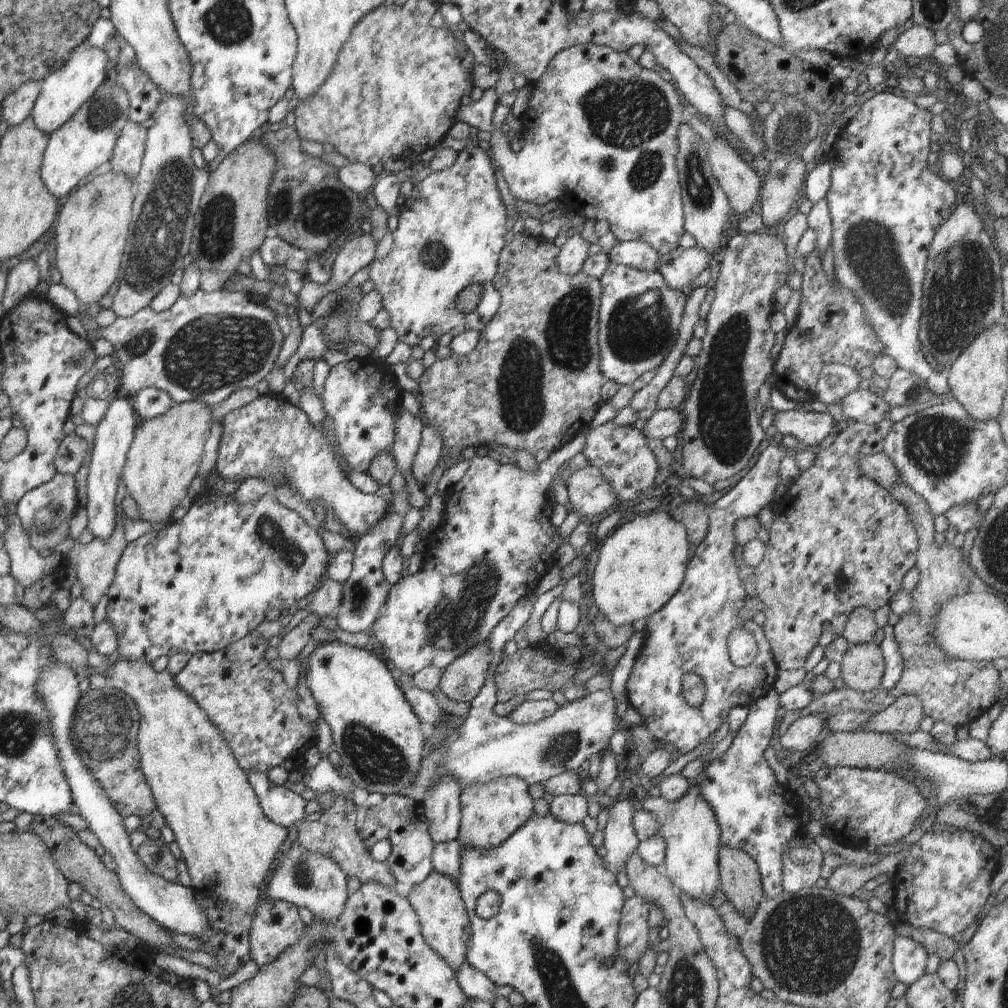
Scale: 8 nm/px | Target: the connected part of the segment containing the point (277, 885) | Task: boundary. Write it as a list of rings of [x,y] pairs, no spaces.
[[[298,840],[292,843],[288,853],[279,857],[280,864],[275,864],[272,880],[267,884],[267,892],[276,900],[286,901],[299,909],[308,908],[312,916],[334,926],[342,914],[348,892],[347,874],[333,858],[320,853],[311,853]]]

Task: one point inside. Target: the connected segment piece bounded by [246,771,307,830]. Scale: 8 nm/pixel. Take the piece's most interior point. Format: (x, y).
(282, 806)

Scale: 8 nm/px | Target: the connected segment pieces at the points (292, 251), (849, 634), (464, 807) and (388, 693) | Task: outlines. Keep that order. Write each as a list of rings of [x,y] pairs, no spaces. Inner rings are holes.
[[[266,237],[259,248],[262,260],[273,269],[294,270],[302,275],[306,274],[309,256],[305,250],[288,244],[282,237]]]
[[[866,607],[855,608],[848,617],[841,636],[850,645],[874,643],[874,634],[877,630],[874,613]]]
[[[517,776],[498,777],[485,783],[470,783],[462,788],[459,803],[461,823],[457,841],[462,848],[494,848],[508,840],[510,835],[534,815],[533,798],[525,780]]]
[[[338,640],[333,643],[320,643],[311,653],[308,662],[310,670],[306,672],[306,684],[310,688],[319,712],[330,726],[334,749],[341,758],[341,764],[347,770],[347,777],[356,787],[364,788],[369,793],[383,795],[410,795],[412,786],[423,759],[422,750],[426,739],[422,735],[421,720],[408,704],[404,693],[383,660],[370,651],[348,646]]]

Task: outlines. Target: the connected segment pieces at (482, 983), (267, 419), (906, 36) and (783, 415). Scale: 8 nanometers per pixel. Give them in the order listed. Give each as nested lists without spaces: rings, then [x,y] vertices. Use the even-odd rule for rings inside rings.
[[[462,963],[462,966],[455,972],[456,980],[467,997],[480,999],[493,1004],[496,996],[496,985],[477,968]]]
[[[269,392],[225,414],[223,427],[215,464],[223,478],[246,480],[263,474],[272,478],[275,486],[278,481],[286,481],[311,507],[311,501],[322,500],[326,512],[332,510],[355,538],[366,534],[385,515],[388,498],[367,495],[354,488],[344,476],[324,435],[312,426],[301,408],[291,406],[282,395]]]
[[[913,25],[907,30],[901,31],[894,40],[894,48],[905,60],[928,58],[932,56],[936,42],[934,33],[924,26]]]
[[[778,411],[773,420],[776,432],[791,434],[808,448],[819,449],[819,444],[830,436],[836,423],[828,413],[810,411]]]

